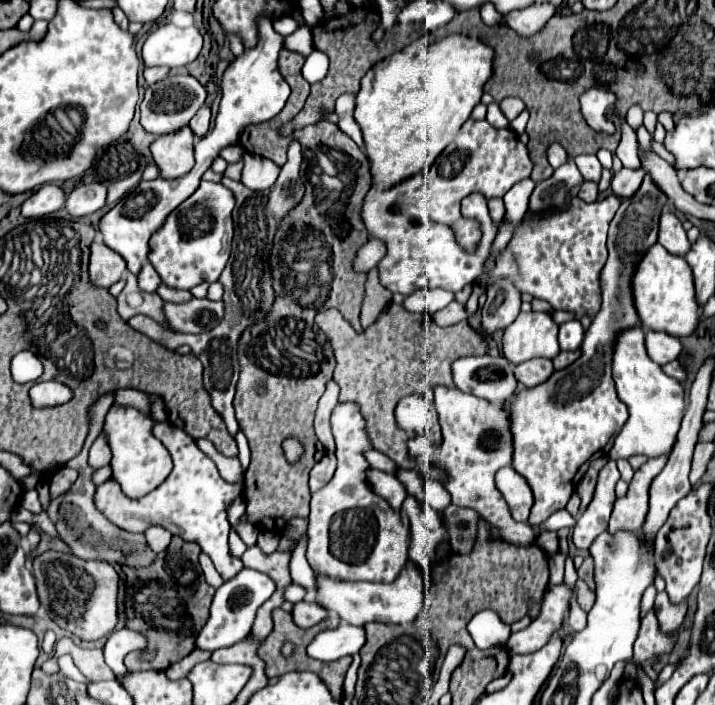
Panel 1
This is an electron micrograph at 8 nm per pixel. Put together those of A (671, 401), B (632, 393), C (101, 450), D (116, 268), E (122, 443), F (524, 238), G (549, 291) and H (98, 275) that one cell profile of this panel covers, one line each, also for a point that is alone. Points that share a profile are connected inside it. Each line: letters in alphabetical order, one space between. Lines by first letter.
A B
C
D H
E
F G

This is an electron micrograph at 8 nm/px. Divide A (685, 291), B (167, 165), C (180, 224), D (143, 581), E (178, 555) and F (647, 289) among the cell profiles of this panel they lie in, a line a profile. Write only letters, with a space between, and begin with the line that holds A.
A F
B
C
D E

